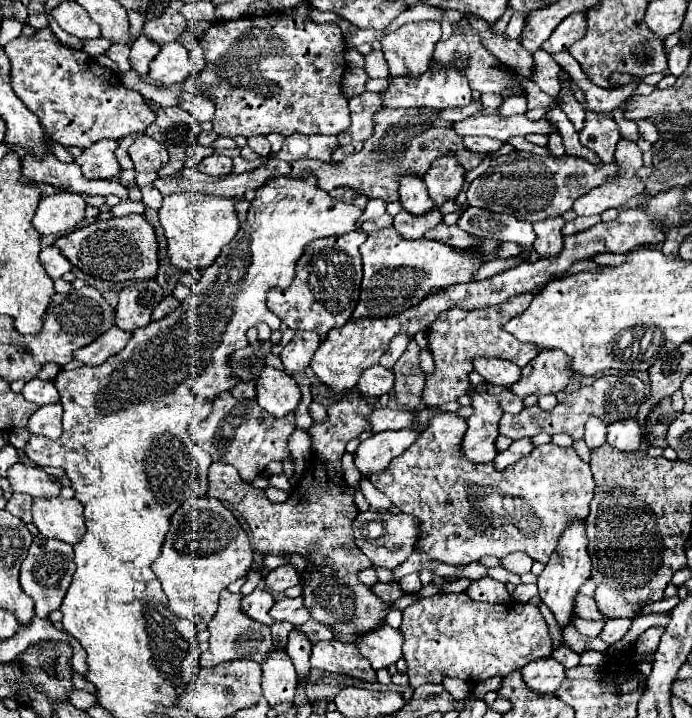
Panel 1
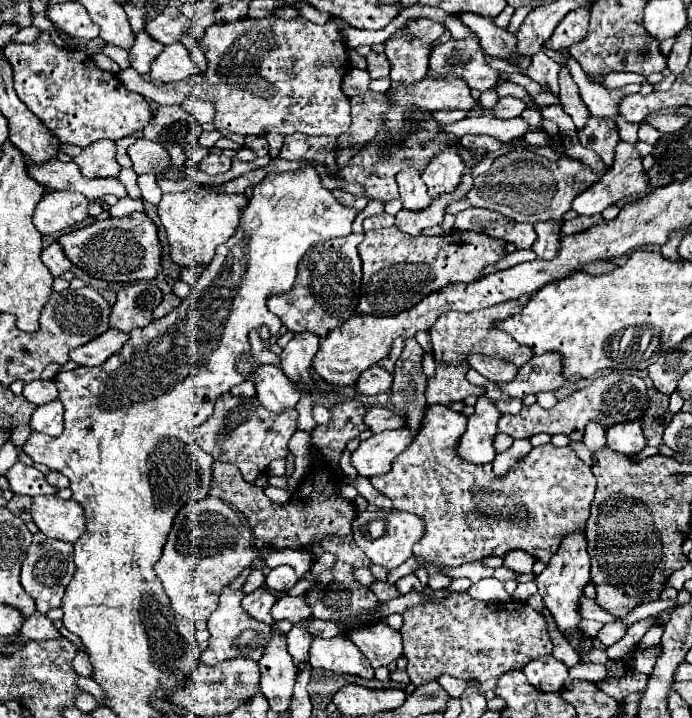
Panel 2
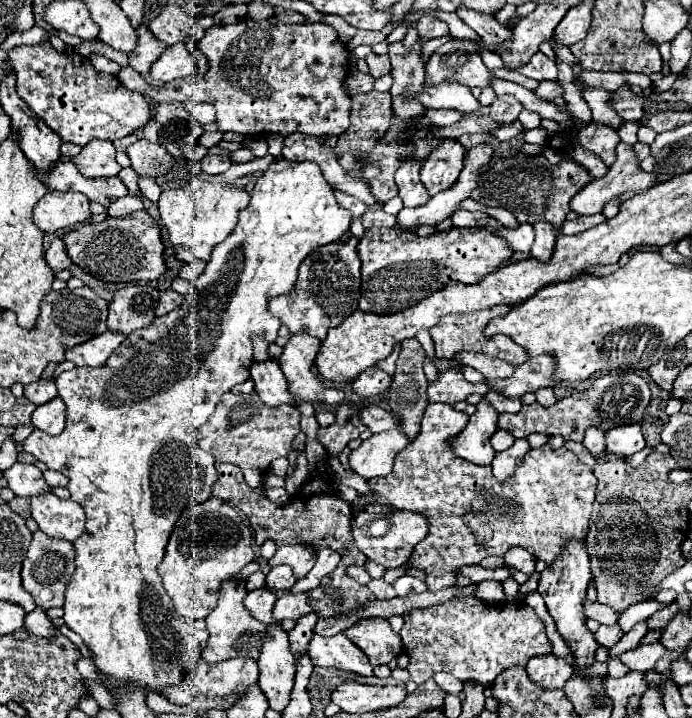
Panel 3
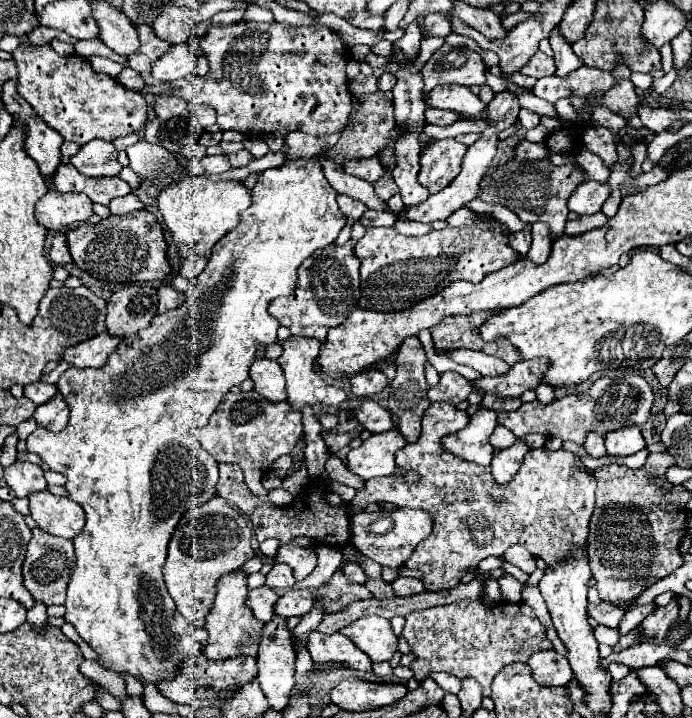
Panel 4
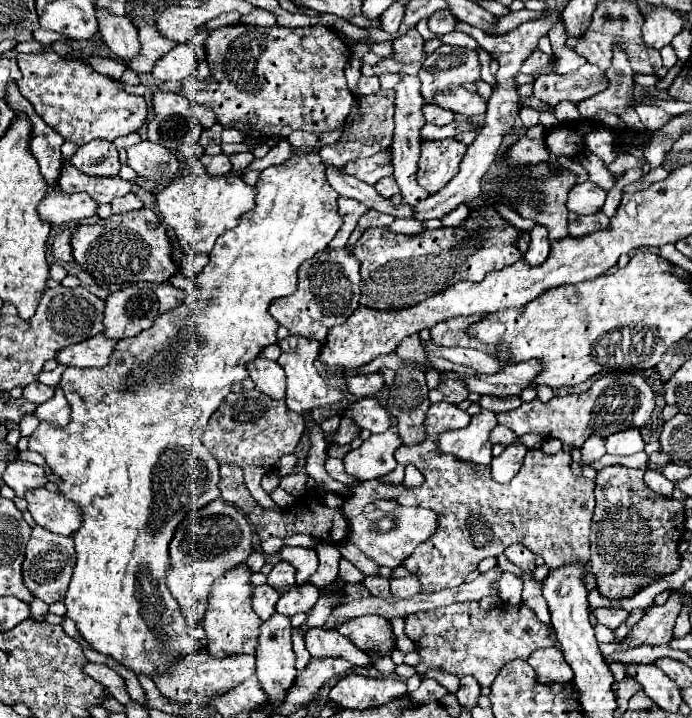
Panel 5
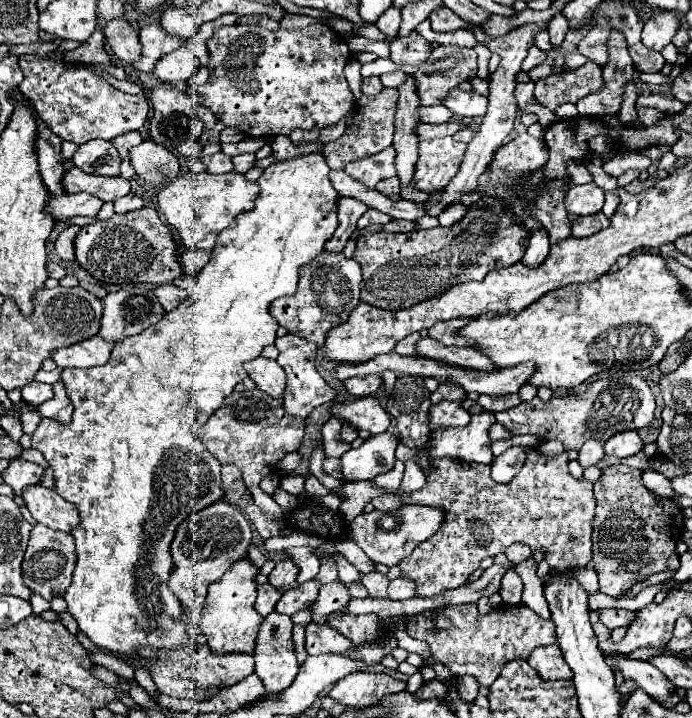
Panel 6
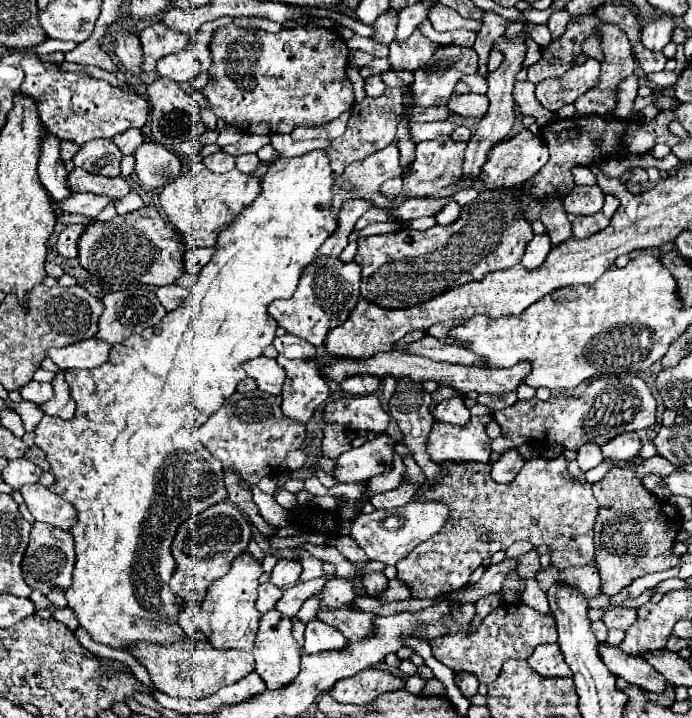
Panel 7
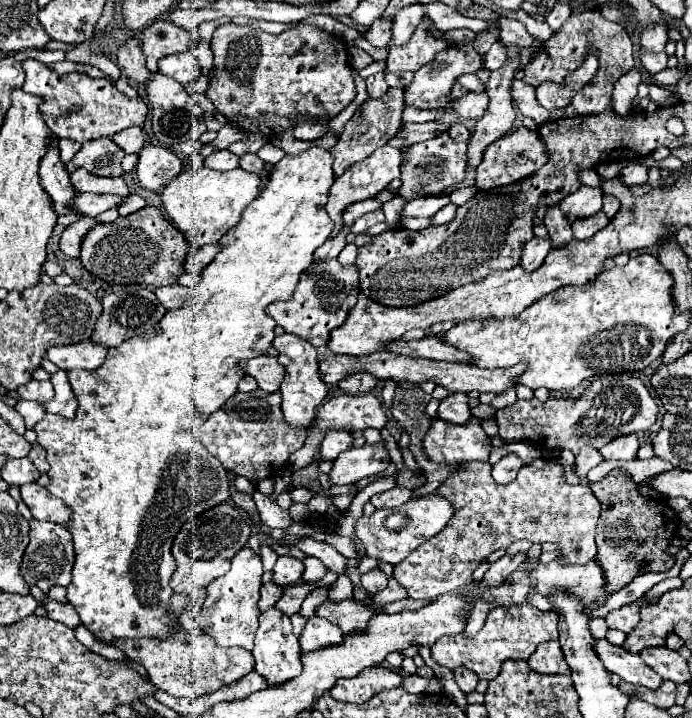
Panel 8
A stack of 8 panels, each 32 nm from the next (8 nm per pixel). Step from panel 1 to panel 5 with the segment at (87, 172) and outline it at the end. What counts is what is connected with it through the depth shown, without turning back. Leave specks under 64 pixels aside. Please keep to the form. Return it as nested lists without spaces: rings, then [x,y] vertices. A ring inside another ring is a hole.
[[[92,140],[76,150],[70,162],[84,174],[92,176],[118,176],[120,160],[118,150],[108,140]]]

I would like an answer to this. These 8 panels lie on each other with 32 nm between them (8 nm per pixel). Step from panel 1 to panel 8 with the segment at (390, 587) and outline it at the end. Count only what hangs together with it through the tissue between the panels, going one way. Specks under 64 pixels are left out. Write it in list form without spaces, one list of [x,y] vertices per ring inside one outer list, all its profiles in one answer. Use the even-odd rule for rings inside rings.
[[[374,568],[374,570],[366,572],[366,574],[362,574],[362,580],[360,580],[360,584],[372,594],[386,588],[386,582],[388,582],[388,576],[380,568]]]

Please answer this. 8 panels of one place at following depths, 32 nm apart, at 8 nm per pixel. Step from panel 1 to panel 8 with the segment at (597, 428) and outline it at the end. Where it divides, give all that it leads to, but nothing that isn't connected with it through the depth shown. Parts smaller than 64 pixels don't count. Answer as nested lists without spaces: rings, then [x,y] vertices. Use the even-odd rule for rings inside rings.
[[[592,446],[582,448],[580,454],[576,456],[576,474],[578,476],[586,476],[600,462],[602,462],[602,456],[600,456],[600,452],[596,448],[592,448]]]

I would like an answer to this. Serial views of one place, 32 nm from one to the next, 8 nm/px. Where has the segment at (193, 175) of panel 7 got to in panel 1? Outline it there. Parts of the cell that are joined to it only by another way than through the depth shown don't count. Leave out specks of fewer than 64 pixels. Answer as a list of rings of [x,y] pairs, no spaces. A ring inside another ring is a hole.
[[[204,192],[164,196],[158,216],[166,232],[170,262],[180,270],[204,270],[206,266],[210,266],[212,260],[216,260],[220,248],[228,244],[228,240],[232,240],[240,228],[236,202],[238,198],[210,196]]]

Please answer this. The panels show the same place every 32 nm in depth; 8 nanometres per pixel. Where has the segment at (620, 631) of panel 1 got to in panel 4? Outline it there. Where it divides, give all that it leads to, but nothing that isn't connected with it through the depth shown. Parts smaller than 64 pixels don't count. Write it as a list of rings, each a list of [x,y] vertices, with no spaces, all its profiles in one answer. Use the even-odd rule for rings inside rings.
[[[598,626],[598,628],[594,630],[594,634],[596,634],[596,640],[598,640],[600,644],[610,644],[610,646],[614,646],[614,644],[620,640],[620,636],[618,636],[618,630],[616,630],[616,628]]]

